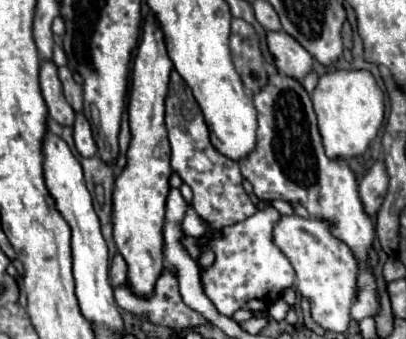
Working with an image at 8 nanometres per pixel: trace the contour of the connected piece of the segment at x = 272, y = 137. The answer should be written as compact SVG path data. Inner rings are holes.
M275 73L269 77L267 87L253 97L253 103L259 119L257 147L247 159L239 161L243 177L253 185L253 191L259 199L301 203L311 217L329 223L331 235L351 247L359 263L357 295L351 307L351 317L361 321L365 317L379 315L381 307L377 297L377 281L373 271L367 269L367 253L375 241L375 225L363 209L355 175L349 165L341 159L333 161L325 155L309 93L305 93L299 81L283 73Z

